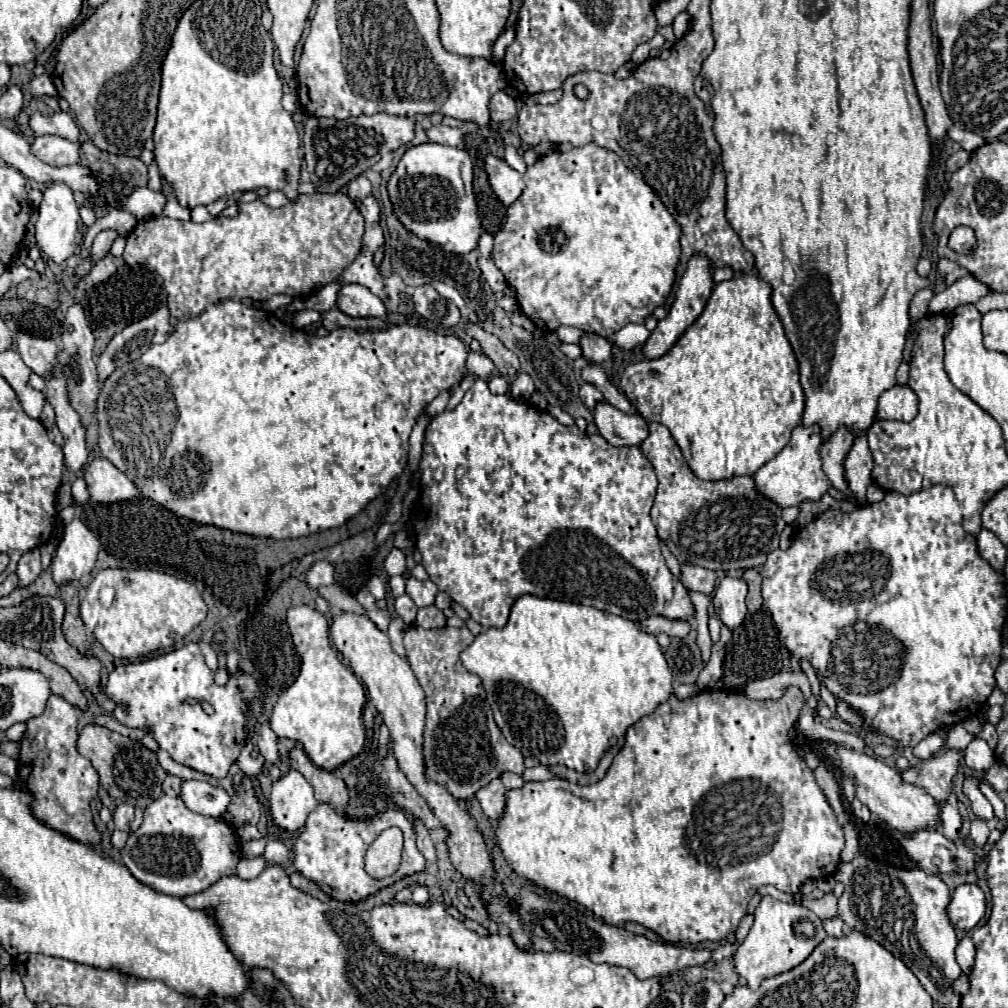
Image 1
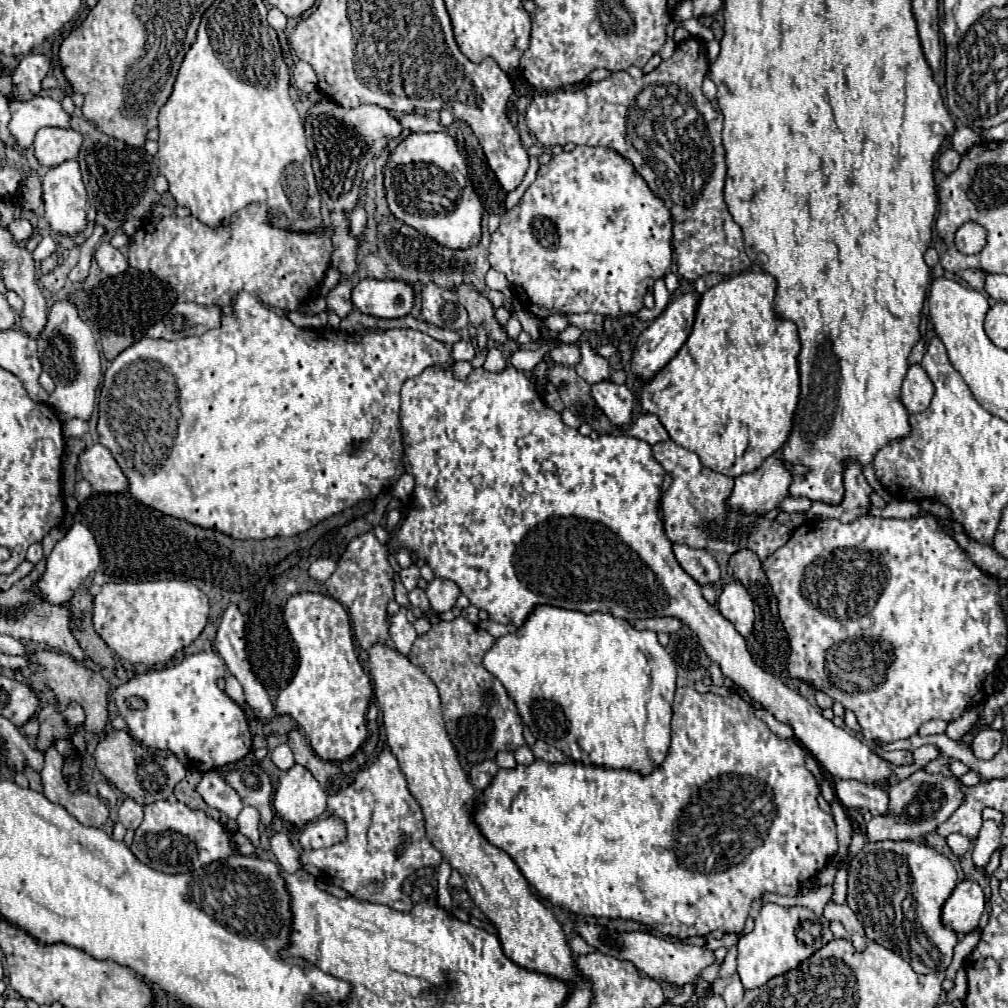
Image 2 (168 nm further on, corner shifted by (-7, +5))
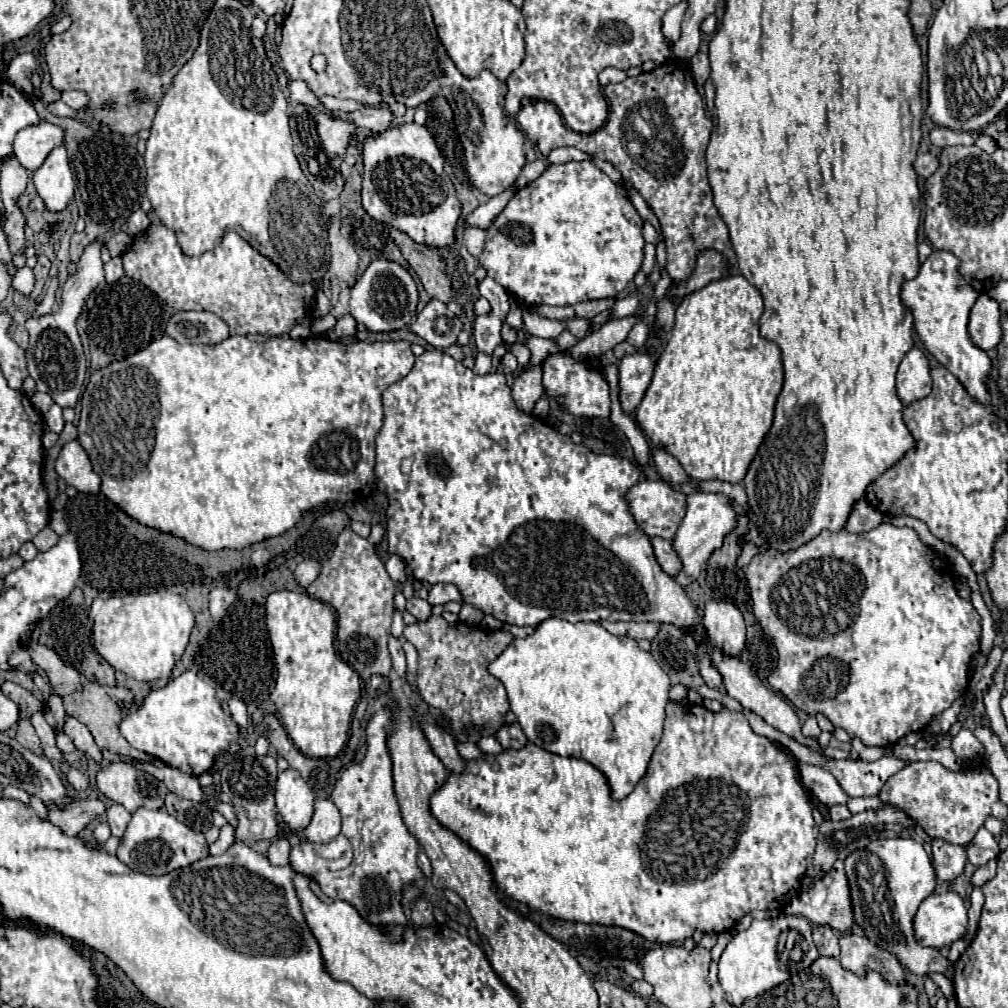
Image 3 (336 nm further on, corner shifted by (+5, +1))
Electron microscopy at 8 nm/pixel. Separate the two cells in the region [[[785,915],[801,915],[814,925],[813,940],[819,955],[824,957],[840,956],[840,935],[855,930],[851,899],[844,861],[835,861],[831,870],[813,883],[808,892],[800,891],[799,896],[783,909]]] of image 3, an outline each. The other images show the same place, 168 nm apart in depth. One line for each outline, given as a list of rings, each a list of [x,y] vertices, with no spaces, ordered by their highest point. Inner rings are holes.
[[[835,861],[833,866],[831,866],[831,870],[813,883],[811,890],[805,893],[800,891],[799,896],[792,900],[783,910],[785,915],[801,915],[810,920],[814,926],[827,925],[840,934],[855,930],[844,861]]]
[[[816,925],[813,930],[813,940],[819,955],[824,957],[838,957],[840,956],[840,933],[830,928],[830,926]]]

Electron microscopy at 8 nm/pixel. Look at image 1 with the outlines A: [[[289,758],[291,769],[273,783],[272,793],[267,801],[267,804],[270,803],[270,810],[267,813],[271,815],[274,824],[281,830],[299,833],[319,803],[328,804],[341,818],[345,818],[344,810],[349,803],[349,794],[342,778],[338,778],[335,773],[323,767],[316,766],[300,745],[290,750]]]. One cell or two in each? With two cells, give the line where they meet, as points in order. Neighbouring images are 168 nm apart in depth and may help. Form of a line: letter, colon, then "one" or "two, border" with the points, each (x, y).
A: two, border (291, 768), (297, 770), (311, 785), (318, 803)

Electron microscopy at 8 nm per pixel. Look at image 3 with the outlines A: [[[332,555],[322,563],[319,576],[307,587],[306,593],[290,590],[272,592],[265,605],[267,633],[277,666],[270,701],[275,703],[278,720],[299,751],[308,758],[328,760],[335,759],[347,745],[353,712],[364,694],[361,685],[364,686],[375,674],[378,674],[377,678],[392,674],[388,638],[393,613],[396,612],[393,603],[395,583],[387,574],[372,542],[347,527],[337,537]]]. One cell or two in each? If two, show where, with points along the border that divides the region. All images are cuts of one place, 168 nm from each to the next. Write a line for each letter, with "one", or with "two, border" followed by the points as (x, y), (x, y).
A: two, border (306, 593), (326, 602), (333, 609), (335, 614), (335, 650), (364, 682)

